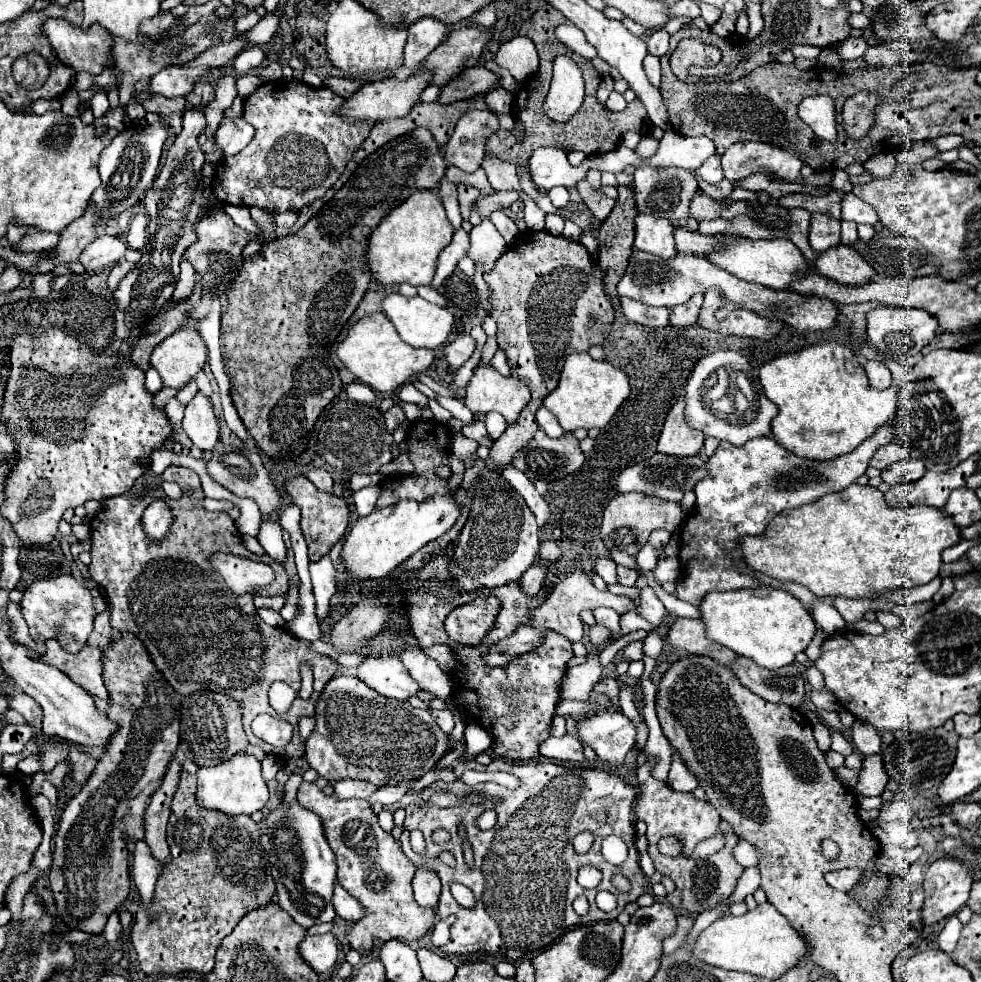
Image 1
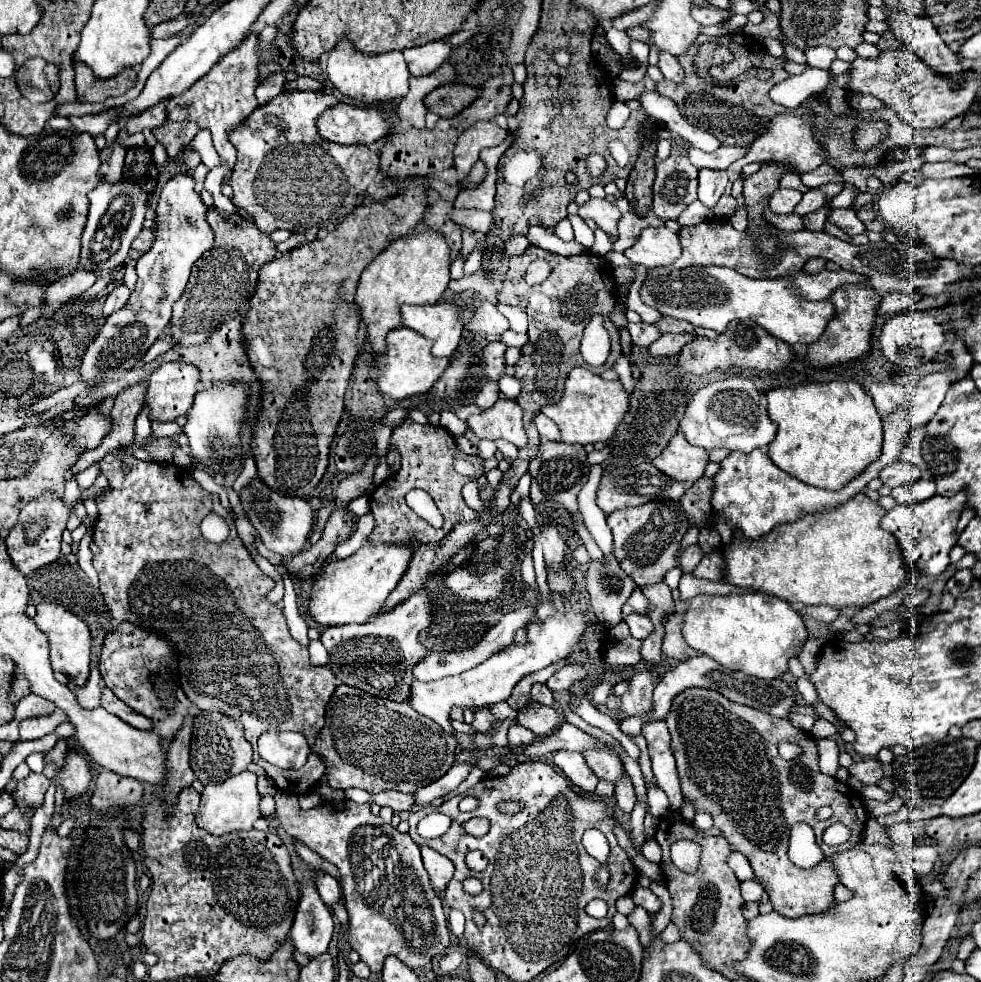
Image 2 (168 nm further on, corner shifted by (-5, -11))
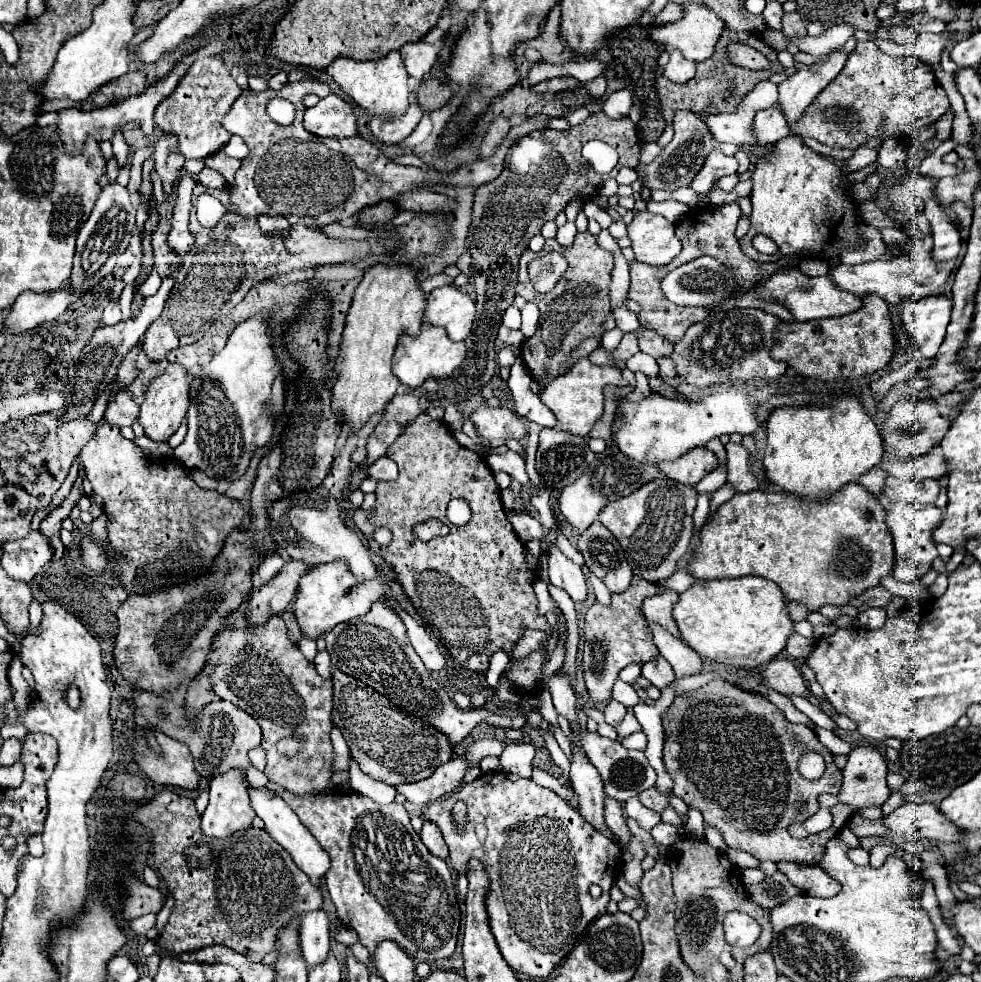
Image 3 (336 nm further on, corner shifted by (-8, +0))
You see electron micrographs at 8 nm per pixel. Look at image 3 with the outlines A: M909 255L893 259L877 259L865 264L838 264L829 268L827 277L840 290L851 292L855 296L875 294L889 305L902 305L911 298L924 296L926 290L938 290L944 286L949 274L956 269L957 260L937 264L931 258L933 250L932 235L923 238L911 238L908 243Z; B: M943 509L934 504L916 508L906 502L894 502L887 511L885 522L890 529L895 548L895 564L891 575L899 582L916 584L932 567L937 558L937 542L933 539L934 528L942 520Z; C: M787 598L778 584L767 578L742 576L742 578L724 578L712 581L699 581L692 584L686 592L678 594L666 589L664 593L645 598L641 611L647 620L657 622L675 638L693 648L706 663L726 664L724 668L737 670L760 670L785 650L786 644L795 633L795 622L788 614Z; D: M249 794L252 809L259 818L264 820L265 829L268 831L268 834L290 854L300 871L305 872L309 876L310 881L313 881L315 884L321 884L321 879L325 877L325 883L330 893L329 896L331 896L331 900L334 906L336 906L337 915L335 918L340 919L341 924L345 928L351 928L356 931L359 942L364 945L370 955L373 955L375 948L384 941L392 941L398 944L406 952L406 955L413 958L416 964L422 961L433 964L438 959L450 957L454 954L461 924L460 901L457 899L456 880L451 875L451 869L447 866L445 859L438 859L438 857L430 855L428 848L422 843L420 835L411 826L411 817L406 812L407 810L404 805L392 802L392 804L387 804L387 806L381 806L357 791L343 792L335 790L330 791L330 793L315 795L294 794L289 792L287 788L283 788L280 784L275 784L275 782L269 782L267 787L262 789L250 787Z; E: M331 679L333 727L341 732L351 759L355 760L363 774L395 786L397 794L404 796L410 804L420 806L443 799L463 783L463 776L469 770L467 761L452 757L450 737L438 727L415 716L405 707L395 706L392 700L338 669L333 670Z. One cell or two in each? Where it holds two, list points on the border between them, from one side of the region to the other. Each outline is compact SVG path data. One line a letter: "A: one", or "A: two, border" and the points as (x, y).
A: one
B: one
C: two, border (679, 595), (677, 602), (673, 606), (672, 615), (677, 623), (681, 638)
D: two, border (267, 786), (291, 809), (329, 856), (330, 865), (325, 876)
E: two, border (453, 758), (443, 763), (423, 779), (399, 783), (395, 786)

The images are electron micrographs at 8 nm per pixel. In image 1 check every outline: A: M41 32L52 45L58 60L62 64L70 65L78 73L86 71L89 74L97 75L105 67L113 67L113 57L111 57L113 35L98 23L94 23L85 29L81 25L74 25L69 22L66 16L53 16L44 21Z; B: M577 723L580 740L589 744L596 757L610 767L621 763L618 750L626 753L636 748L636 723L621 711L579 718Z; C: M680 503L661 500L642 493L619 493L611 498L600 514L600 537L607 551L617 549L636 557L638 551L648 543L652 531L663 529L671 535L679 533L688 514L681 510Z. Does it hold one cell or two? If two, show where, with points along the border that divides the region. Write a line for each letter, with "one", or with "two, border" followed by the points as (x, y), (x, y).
A: one
B: one
C: one

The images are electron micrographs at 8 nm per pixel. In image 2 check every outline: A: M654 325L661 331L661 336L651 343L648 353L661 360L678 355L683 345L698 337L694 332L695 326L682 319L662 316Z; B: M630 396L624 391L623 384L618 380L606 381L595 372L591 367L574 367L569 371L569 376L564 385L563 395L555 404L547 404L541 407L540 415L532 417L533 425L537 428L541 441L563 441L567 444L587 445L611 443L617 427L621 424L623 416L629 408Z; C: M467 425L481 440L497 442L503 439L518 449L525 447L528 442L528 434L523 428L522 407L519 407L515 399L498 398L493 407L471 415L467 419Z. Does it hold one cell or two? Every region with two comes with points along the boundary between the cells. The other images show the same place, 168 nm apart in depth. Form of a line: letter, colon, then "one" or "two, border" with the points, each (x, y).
A: two, border (694, 332), (666, 332), (661, 334)
B: two, border (540, 415), (546, 415), (554, 423), (561, 439)
C: one

